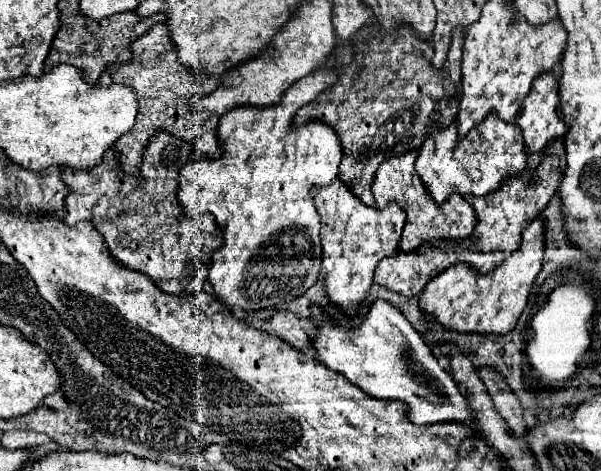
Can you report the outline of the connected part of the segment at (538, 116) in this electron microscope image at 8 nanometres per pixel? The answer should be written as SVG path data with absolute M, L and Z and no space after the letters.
M554 71L542 73L532 83L532 89L522 103L516 123L522 127L524 143L530 153L538 153L550 139L562 137L568 131L568 125L560 111L558 77Z

